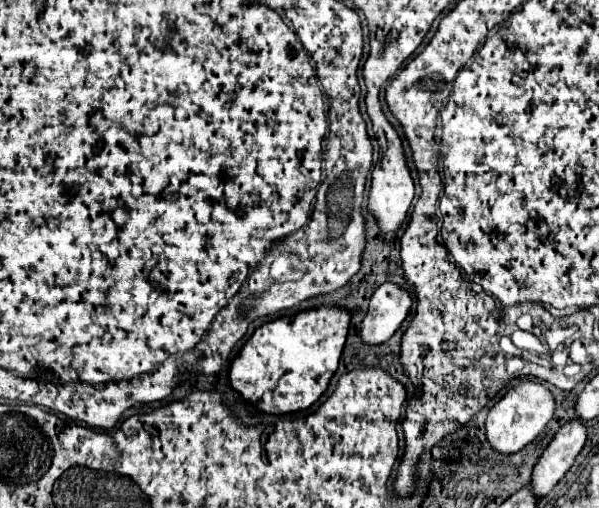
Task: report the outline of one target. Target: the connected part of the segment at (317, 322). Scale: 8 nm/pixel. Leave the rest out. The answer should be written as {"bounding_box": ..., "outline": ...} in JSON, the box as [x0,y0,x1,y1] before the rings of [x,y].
{"bounding_box":[229,306,351,414],"outline":[[[317,306],[293,316],[281,316],[277,320],[265,322],[253,332],[231,364],[229,382],[233,390],[243,394],[249,404],[255,404],[259,410],[269,414],[287,414],[309,408],[327,390],[327,384],[339,366],[339,356],[345,346],[349,324],[351,312],[343,306]]]}

